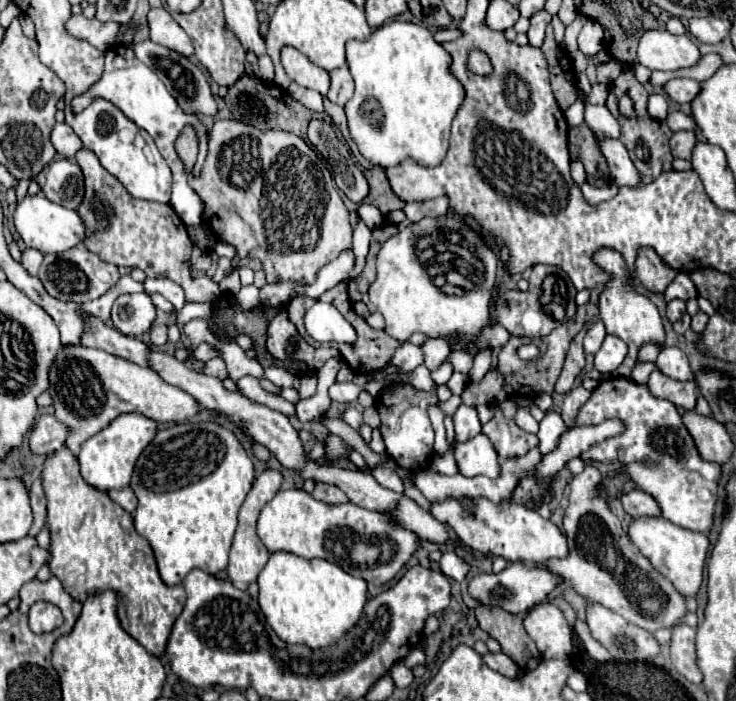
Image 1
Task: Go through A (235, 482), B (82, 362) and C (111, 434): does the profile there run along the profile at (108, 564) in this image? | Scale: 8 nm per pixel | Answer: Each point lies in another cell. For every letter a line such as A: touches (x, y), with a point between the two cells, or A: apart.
A: touches (153, 554)
B: touches (70, 449)
C: touches (85, 479)

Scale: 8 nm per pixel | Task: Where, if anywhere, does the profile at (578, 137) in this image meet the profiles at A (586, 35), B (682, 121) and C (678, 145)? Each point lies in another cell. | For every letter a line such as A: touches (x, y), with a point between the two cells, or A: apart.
A: apart
B: apart
C: apart

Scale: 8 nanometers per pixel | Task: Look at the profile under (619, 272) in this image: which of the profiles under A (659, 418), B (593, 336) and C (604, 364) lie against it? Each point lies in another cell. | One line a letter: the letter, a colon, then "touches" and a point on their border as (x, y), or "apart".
A: touches (621, 376)
B: touches (604, 324)
C: touches (627, 349)

